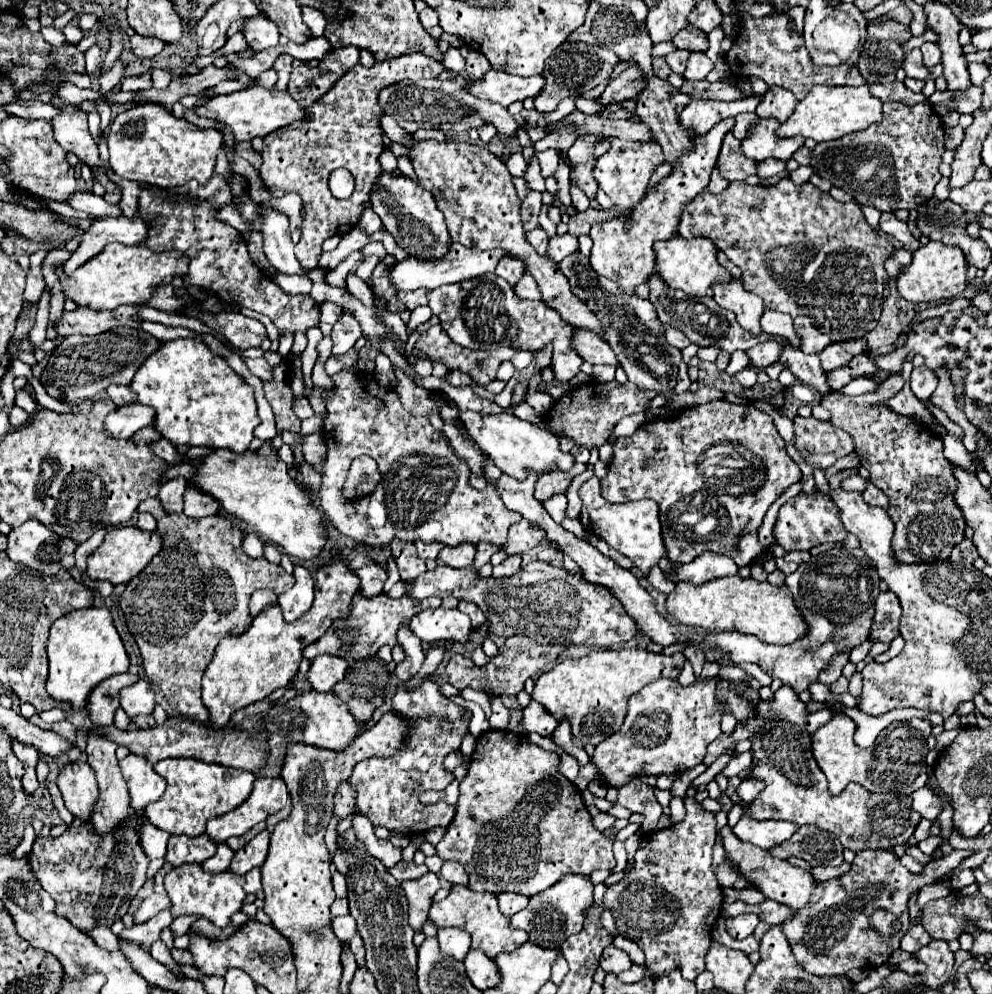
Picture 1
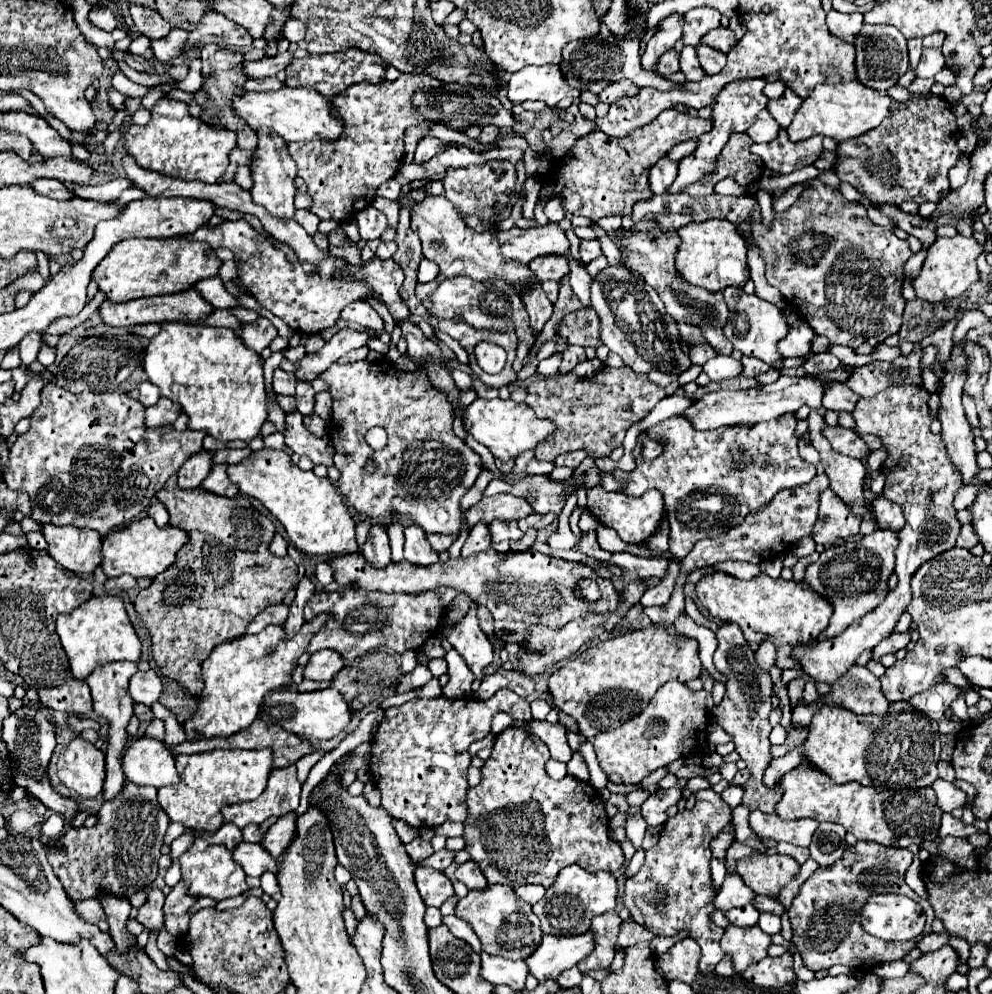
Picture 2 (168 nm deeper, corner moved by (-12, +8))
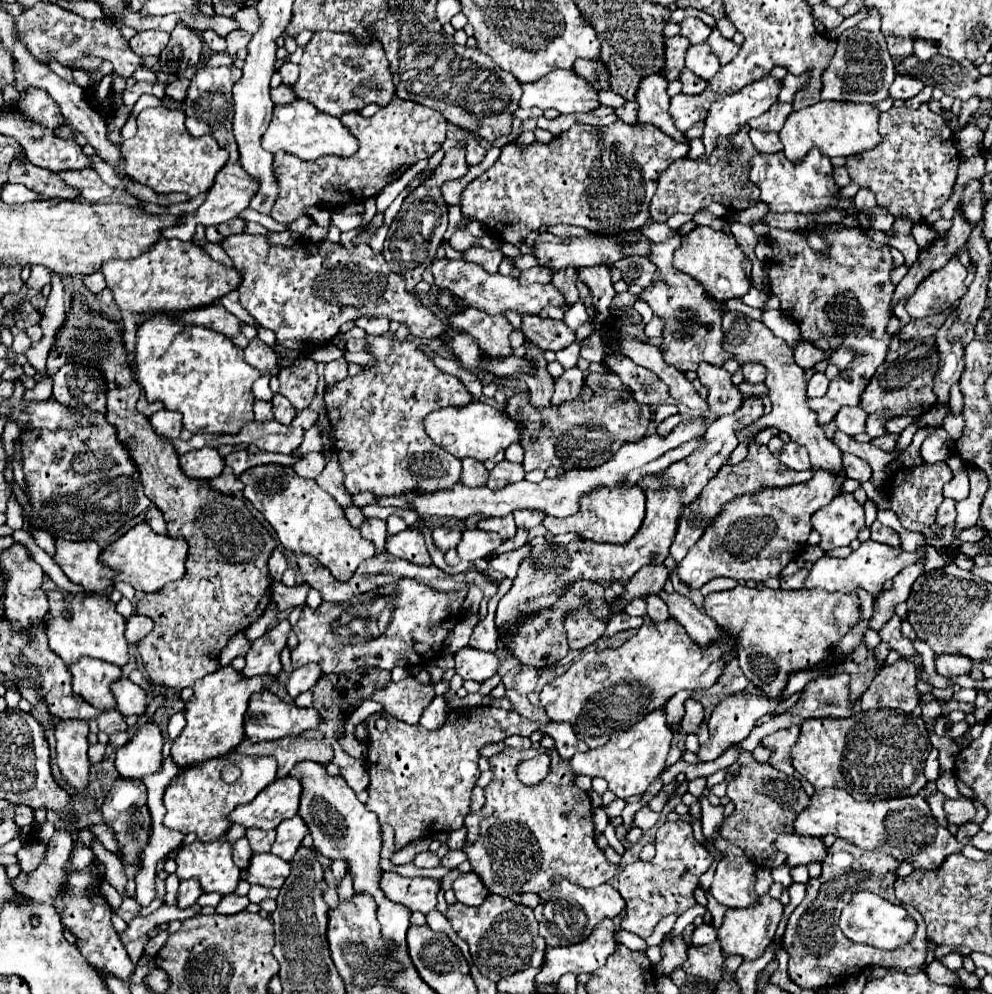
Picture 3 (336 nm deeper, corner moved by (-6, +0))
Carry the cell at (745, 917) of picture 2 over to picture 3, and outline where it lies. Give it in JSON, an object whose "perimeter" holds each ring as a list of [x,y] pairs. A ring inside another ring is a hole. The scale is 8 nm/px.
{"perimeter":[[[705,923],[701,927],[695,929],[693,937],[691,937],[691,945],[701,945],[701,943],[709,943],[717,939],[717,929],[713,927],[713,923]]]}

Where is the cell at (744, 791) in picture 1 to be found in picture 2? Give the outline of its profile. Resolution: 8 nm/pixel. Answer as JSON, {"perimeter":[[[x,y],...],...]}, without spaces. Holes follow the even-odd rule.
{"perimeter":[[[907,701],[895,703],[895,711],[889,711],[883,717],[855,715],[843,707],[823,705],[815,711],[809,723],[807,739],[785,757],[773,759],[763,775],[763,783],[773,787],[783,773],[795,769],[801,759],[807,759],[815,769],[829,775],[835,783],[857,781],[865,787],[877,789],[919,789],[929,787],[939,777],[939,751],[941,741],[937,721],[929,719],[923,711],[915,709]]]}

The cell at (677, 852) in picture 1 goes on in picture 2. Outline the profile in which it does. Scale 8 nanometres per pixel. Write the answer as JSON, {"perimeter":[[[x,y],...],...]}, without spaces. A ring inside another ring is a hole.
{"perimeter":[[[713,789],[697,791],[695,793],[695,807],[691,811],[679,811],[675,817],[667,819],[667,823],[663,825],[659,843],[653,849],[645,851],[645,863],[639,869],[639,873],[635,873],[633,877],[629,877],[625,881],[625,907],[629,909],[631,919],[635,923],[647,927],[655,935],[675,935],[677,931],[687,929],[691,939],[695,939],[703,951],[703,955],[701,955],[701,971],[703,973],[711,973],[715,969],[715,965],[725,957],[723,949],[719,947],[719,941],[725,931],[723,931],[723,927],[717,927],[709,919],[709,913],[715,909],[713,907],[715,891],[711,889],[711,873],[709,873],[709,863],[711,863],[709,841],[717,833],[721,833],[729,821],[731,821],[731,809],[721,799],[721,795],[717,795]]]}

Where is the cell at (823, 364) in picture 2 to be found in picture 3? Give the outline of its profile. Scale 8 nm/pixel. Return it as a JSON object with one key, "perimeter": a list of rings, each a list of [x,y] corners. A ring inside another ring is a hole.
{"perimeter":[[[813,373],[813,377],[809,379],[807,395],[819,397],[819,395],[823,395],[827,391],[827,385],[829,385],[829,379],[825,377],[825,373]]]}

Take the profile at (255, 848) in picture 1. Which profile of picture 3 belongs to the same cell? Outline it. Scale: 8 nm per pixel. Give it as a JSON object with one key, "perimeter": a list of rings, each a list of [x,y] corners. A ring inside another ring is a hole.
{"perimeter":[[[295,815],[295,817],[291,817],[291,819],[285,819],[285,821],[281,821],[281,823],[277,825],[277,839],[275,839],[271,851],[273,851],[277,857],[281,857],[281,859],[291,861],[291,857],[295,855],[297,847],[301,845],[301,841],[303,841],[303,837],[305,837],[307,833],[309,833],[309,831],[305,829],[305,823],[301,821],[299,815]]]}

